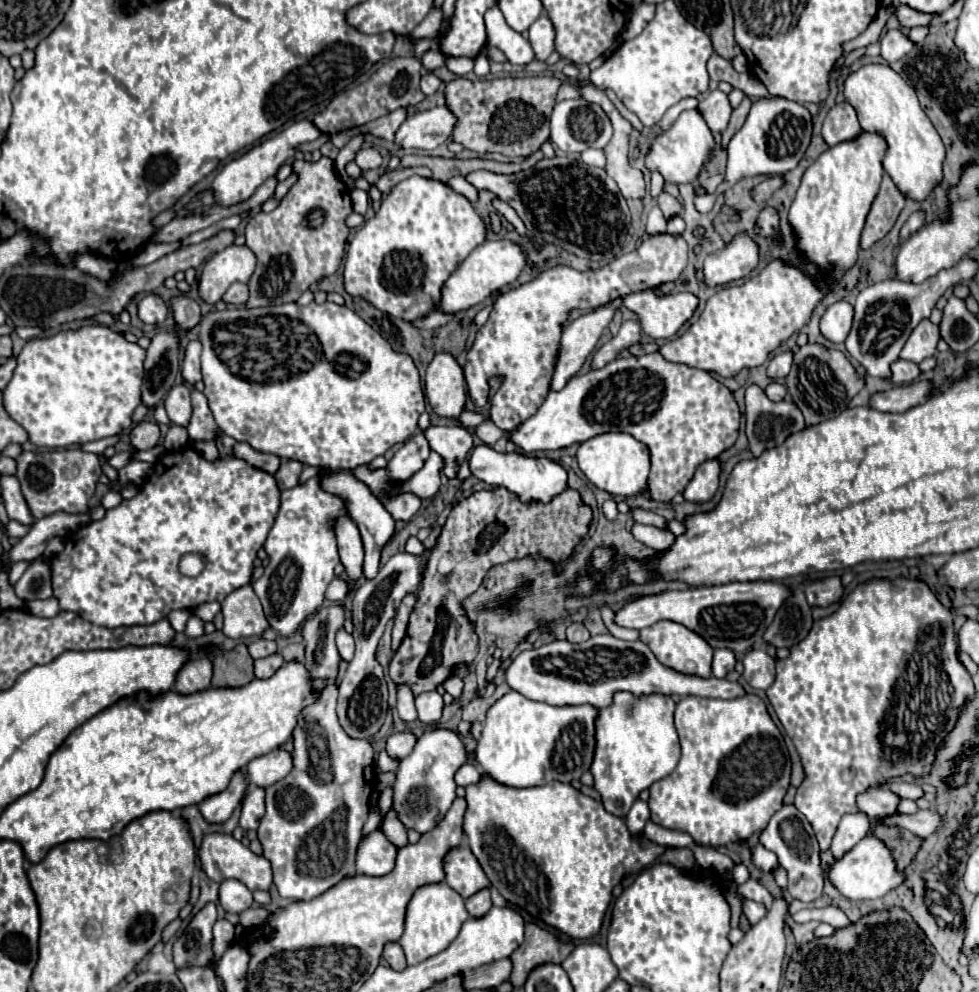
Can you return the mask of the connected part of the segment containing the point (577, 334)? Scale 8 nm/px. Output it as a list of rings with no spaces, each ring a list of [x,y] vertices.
[[[614,300],[564,326],[560,354],[558,354],[556,372],[554,372],[550,390],[562,390],[566,382],[574,374],[578,374],[578,370],[582,368],[588,354],[594,350],[602,330],[608,326],[618,306],[620,306],[620,300]]]

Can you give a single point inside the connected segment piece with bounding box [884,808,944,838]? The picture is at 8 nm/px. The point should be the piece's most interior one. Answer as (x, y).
(926, 822)

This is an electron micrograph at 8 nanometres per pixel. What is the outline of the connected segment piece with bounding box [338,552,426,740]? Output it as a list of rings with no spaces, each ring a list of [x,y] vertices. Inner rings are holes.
[[[408,552],[396,554],[380,568],[380,572],[372,580],[366,580],[364,584],[358,586],[358,590],[354,590],[352,616],[354,616],[356,654],[338,688],[338,720],[350,738],[368,740],[384,724],[386,710],[388,710],[388,682],[382,666],[376,660],[378,640],[384,632],[384,624],[388,622],[388,618],[396,614],[396,608],[400,606],[402,598],[408,592],[418,590],[424,564],[426,562],[422,558],[412,556]]]

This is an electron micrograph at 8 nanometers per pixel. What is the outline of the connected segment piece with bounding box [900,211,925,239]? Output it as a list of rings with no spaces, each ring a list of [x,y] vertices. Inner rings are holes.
[[[917,211],[913,213],[902,227],[900,231],[900,239],[906,239],[911,234],[918,231],[924,225],[924,222],[925,222],[924,212]]]

